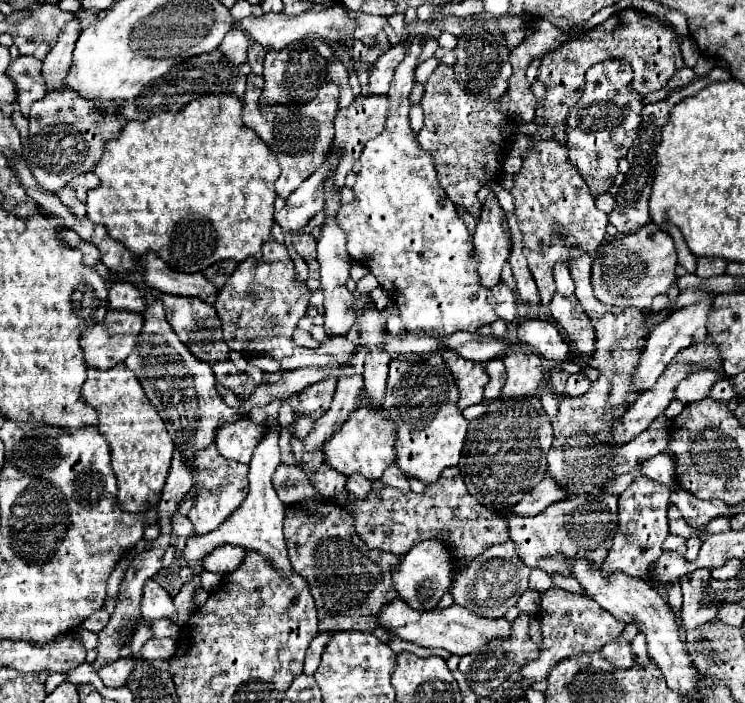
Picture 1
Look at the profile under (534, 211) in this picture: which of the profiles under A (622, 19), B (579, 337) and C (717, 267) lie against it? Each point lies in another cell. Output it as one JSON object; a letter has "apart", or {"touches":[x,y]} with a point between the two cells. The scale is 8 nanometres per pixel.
{"A":{"touches":[558,142]},"B":{"touches":[550,299]},"C":"apart"}

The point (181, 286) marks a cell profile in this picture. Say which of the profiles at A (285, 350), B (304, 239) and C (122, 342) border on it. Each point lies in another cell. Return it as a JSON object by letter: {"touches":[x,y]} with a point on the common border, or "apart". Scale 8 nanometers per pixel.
{"A":{"touches":[216,297]},"B":"apart","C":"apart"}

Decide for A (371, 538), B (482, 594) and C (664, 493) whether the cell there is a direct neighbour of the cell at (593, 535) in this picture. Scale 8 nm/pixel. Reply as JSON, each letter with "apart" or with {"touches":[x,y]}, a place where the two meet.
{"A":{"touches":[507,527]},"B":{"touches":[518,555]},"C":{"touches":[615,531]}}

